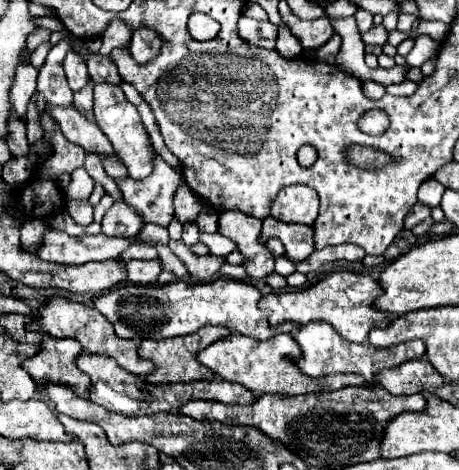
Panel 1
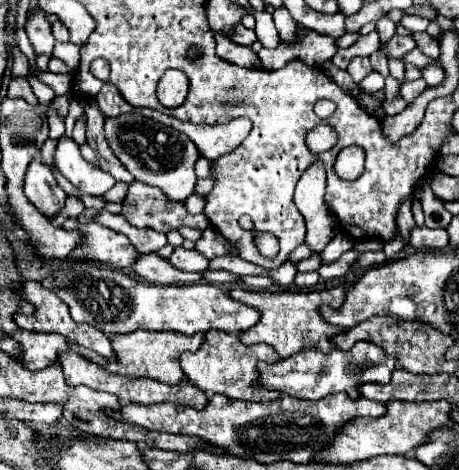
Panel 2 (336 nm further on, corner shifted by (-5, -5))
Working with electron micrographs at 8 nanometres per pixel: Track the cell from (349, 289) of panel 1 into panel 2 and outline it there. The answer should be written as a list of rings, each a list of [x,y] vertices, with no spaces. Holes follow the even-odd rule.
[[[341,286],[321,290],[321,292],[289,292],[289,290],[285,290],[285,292],[251,292],[245,288],[233,288],[229,292],[229,296],[233,300],[239,300],[239,302],[243,302],[251,308],[257,308],[261,312],[259,322],[253,328],[239,334],[239,340],[245,346],[257,344],[257,342],[269,344],[275,348],[275,352],[281,360],[285,360],[301,350],[307,350],[307,348],[321,350],[323,354],[329,354],[329,350],[335,348],[329,342],[329,338],[333,334],[341,332],[341,328],[327,324],[319,314],[319,306],[329,304],[331,308],[339,308],[343,304],[343,296],[345,296],[345,290]]]

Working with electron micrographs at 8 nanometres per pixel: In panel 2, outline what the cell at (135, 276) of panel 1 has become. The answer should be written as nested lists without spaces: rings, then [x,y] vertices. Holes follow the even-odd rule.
[[[175,248],[169,262],[179,268],[179,270],[187,270],[187,272],[205,272],[209,266],[209,260],[197,252],[197,250],[187,250],[187,248]]]

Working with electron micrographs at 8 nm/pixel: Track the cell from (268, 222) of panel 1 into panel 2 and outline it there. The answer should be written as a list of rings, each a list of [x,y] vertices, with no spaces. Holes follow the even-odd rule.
[[[207,228],[203,232],[203,238],[195,244],[195,248],[205,254],[209,260],[215,256],[223,256],[223,254],[233,254],[233,246],[225,246],[225,238],[221,238],[221,234],[217,234],[217,230]]]

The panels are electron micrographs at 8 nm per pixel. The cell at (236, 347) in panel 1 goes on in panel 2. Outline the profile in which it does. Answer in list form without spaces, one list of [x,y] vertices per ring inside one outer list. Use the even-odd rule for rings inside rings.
[[[209,330],[205,332],[205,340],[197,352],[183,352],[181,354],[181,368],[193,386],[199,390],[205,390],[205,394],[223,394],[233,400],[251,400],[251,402],[271,402],[277,400],[277,392],[257,388],[255,382],[247,380],[257,380],[257,362],[275,362],[279,360],[277,354],[273,354],[271,346],[265,344],[253,344],[253,346],[243,346],[235,334],[225,334],[221,330]]]

